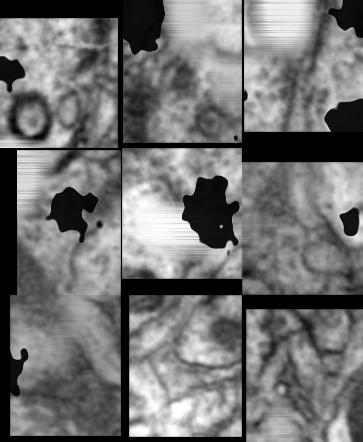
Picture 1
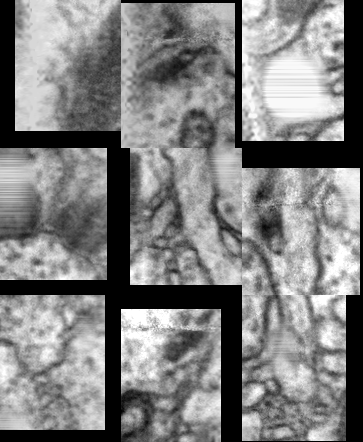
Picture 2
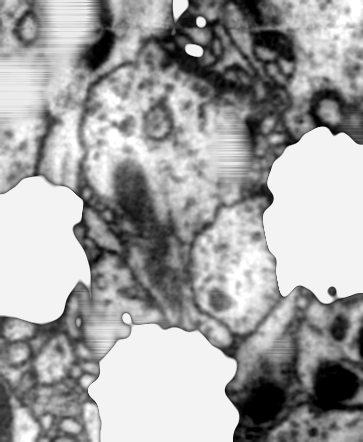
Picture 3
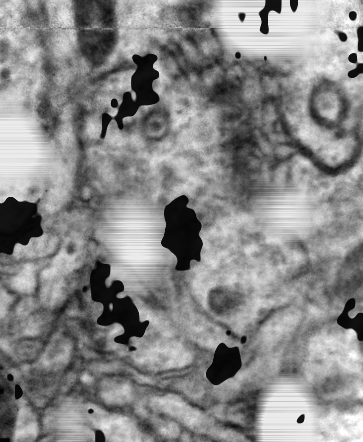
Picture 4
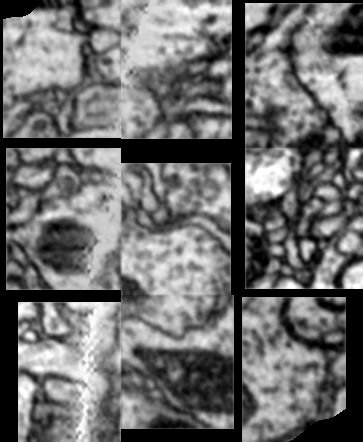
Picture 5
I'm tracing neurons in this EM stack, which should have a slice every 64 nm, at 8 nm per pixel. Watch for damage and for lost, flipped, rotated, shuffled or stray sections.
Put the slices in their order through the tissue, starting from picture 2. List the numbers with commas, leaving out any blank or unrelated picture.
2, 3, 4, 1, 5

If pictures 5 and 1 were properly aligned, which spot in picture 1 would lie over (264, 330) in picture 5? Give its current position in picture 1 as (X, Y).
(47, 190)

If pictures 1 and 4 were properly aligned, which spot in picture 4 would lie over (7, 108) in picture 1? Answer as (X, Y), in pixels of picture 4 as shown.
(351, 91)

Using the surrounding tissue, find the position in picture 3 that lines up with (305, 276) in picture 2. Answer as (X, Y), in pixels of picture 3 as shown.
(55, 100)

